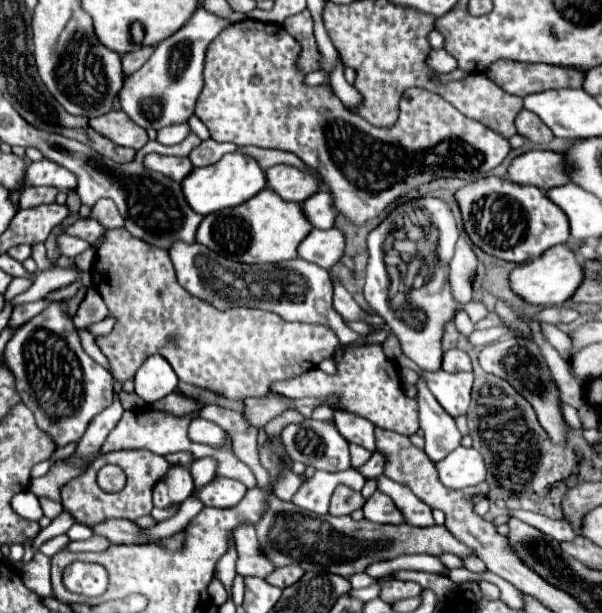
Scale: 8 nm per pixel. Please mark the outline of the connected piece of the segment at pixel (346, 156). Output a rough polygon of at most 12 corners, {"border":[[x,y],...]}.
{"border":[[249,18],[207,46],[195,114],[217,142],[323,174],[367,224],[433,178],[475,182],[507,138],[423,88],[375,128],[301,46]]}

